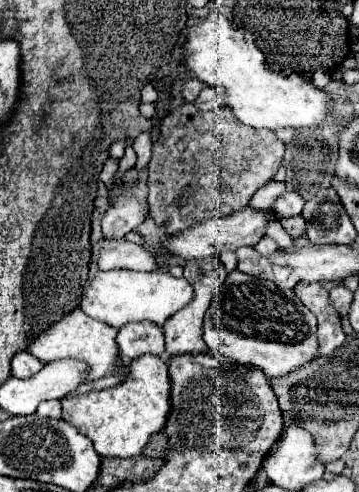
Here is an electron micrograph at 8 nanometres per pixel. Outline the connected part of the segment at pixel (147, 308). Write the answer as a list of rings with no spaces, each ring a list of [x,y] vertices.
[[[98,271],[96,279],[86,289],[80,309],[102,323],[108,323],[114,329],[122,329],[128,323],[150,321],[158,327],[164,327],[166,321],[180,309],[184,309],[194,299],[192,285],[180,277],[172,277],[166,271],[136,273],[136,271]]]

